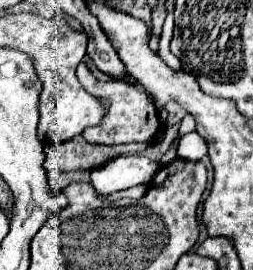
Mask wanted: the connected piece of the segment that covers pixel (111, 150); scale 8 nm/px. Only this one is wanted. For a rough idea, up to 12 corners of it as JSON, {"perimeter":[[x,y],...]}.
{"perimeter":[[83,137],[47,145],[47,171],[97,169],[151,143],[89,145]]}

